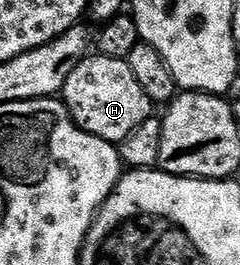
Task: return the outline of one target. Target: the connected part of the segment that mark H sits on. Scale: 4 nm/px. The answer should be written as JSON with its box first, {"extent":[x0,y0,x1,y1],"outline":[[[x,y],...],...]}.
{"extent":[61,54,153,146],"outline":[[[98,54],[88,55],[75,67],[73,74],[69,74],[61,99],[76,126],[116,146],[153,112],[151,100],[145,90],[141,90],[127,61]]]}

